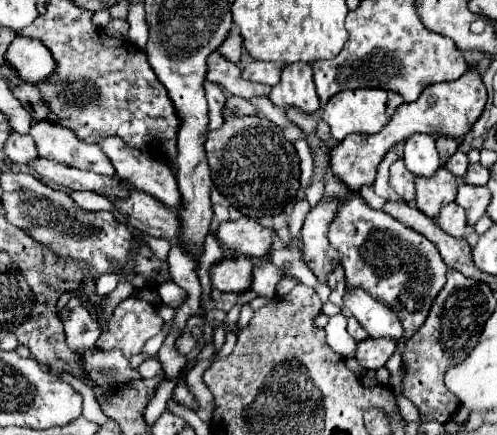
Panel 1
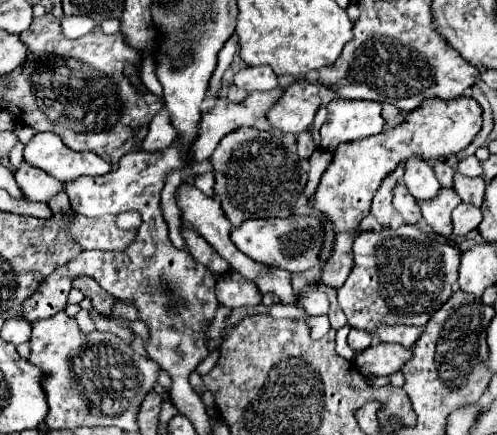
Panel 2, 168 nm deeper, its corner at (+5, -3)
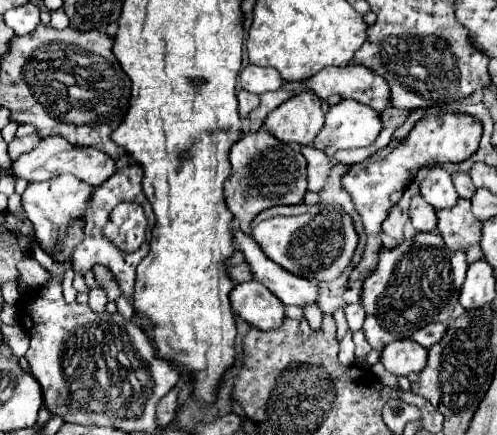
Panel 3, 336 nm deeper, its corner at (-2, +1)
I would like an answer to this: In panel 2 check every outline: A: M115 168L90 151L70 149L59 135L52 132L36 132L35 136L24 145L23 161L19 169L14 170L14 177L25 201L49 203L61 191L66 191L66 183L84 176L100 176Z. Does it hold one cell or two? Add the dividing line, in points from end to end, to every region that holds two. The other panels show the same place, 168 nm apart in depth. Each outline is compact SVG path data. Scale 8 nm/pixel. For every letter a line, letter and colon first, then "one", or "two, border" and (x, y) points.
A: two, border (23, 160), (44, 170), (65, 184)

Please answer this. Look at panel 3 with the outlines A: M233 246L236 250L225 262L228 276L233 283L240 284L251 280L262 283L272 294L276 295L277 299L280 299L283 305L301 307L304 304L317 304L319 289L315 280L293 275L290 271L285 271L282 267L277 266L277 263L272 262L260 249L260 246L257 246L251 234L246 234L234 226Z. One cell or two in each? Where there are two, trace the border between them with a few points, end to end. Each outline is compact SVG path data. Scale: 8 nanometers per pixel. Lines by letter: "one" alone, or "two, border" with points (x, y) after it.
A: two, border (236, 249), (243, 257), (253, 279)

